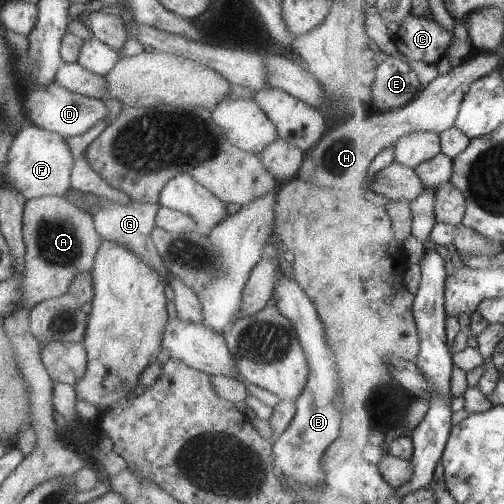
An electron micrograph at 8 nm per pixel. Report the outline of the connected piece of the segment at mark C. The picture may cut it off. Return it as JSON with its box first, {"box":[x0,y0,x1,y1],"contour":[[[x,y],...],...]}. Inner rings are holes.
{"box":[391,12,453,64],"contour":[[[431,12],[425,18],[423,16],[408,15],[405,22],[392,32],[391,39],[398,48],[398,51],[409,60],[420,60],[430,64],[437,64],[441,58],[445,58],[445,52],[453,40],[453,30],[445,30],[438,24]]]}

